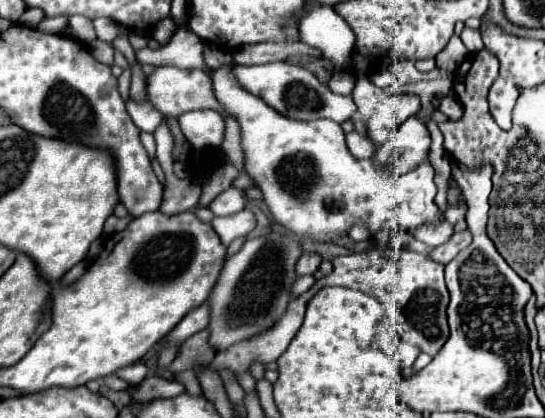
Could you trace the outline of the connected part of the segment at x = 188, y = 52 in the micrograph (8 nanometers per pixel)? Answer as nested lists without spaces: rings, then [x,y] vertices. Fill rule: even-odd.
[[[179,28],[173,36],[173,40],[159,50],[143,48],[137,50],[137,60],[143,64],[179,64],[181,68],[187,70],[201,69],[205,70],[211,76],[211,70],[203,60],[203,42],[193,34],[189,28]]]

